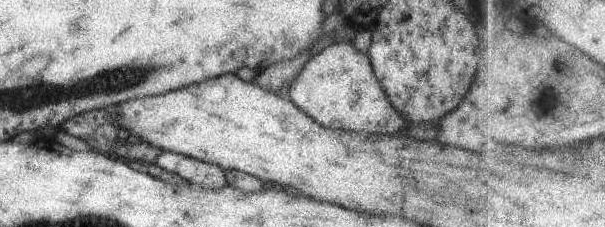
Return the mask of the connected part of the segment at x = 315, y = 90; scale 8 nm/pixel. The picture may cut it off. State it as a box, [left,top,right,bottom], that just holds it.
[283,41,406,134]

